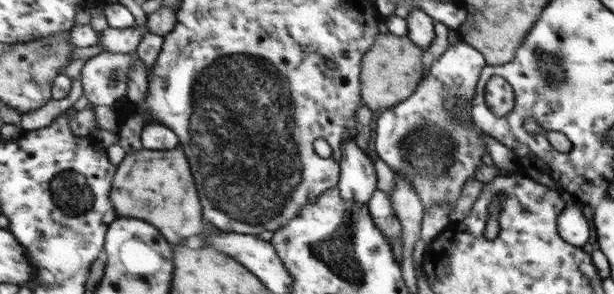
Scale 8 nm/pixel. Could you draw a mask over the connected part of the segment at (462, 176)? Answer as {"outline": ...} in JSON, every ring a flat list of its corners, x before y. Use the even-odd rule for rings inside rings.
{"outline":[[461,39,448,45,445,52,432,61,423,80,414,92,403,101,381,110,379,117,373,122,373,149,377,157,387,164,397,176,405,178,421,200,424,209,439,204,455,202,461,187,467,179,473,179,476,167,482,164,481,155,486,153,486,145,480,136,483,134,470,121,470,101,474,96,474,87,481,75,483,67,487,65,485,58,473,45],[457,104,464,105,466,115,456,115]]}

